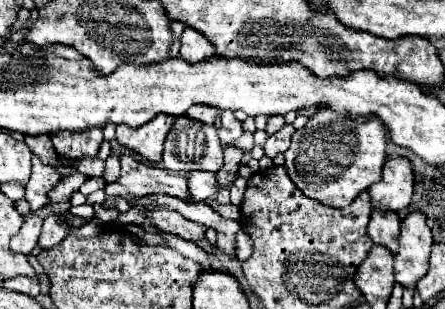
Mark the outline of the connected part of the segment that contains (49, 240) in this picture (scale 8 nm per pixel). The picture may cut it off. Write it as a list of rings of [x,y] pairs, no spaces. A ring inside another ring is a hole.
[[[50,216],[50,218],[44,220],[42,234],[40,234],[40,244],[42,244],[42,248],[52,248],[52,246],[56,246],[64,236],[66,236],[66,230],[56,222],[56,216]]]

